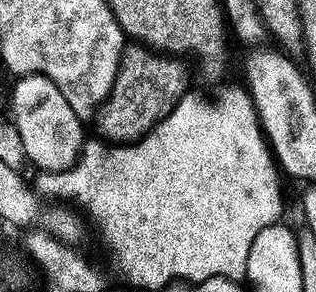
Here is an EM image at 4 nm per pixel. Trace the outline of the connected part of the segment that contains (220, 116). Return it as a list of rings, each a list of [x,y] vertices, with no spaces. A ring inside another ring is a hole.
[[[245,86],[226,87],[215,99],[209,99],[206,95],[193,95],[193,93],[183,95],[180,102],[172,109],[172,113],[162,117],[147,135],[143,135],[135,143],[111,145],[101,138],[93,138],[85,138],[82,151],[73,168],[63,172],[37,172],[34,183],[32,181],[32,187],[39,198],[56,199],[58,203],[70,201],[78,205],[80,207],[78,209],[101,228],[102,237],[114,255],[113,260],[121,267],[201,267],[204,273],[238,273],[234,271],[242,273],[247,267],[248,249],[252,249],[252,241],[256,241],[256,233],[260,233],[260,229],[283,218],[282,183],[278,180],[280,167],[263,134],[262,126],[258,122],[257,109]],[[180,143],[188,148],[185,153],[176,149]]]

